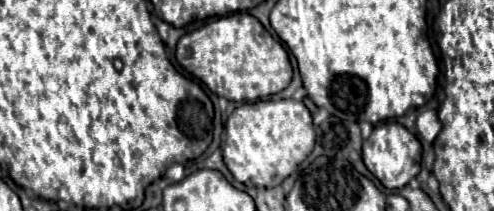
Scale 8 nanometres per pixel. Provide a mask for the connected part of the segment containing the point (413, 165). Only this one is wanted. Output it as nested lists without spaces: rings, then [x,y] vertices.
[[[397,122],[379,124],[373,128],[371,136],[363,142],[363,162],[367,170],[385,186],[385,188],[403,188],[411,178],[415,178],[421,170],[421,142],[413,132]]]

